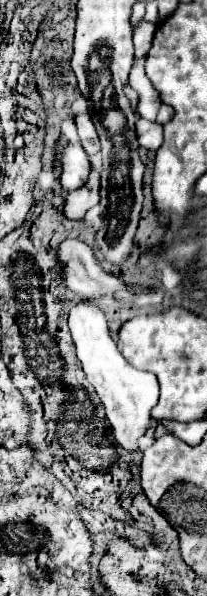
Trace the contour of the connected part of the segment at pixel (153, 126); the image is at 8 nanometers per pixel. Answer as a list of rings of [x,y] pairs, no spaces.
[[[143,117],[135,121],[135,133],[139,147],[145,147],[149,151],[157,151],[163,143],[163,127],[159,123],[149,123]]]

